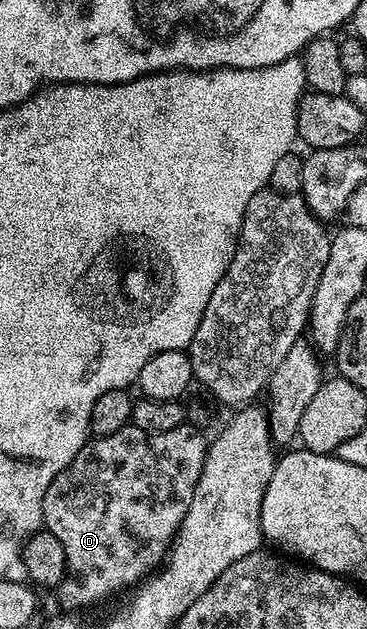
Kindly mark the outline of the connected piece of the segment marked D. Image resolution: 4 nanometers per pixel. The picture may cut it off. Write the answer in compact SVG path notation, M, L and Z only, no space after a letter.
M131 424L120 432L112 432L112 436L91 437L84 449L72 460L72 464L68 464L68 468L61 470L56 476L56 480L52 480L52 484L48 484L48 492L44 492L44 504L42 505L42 524L45 529L52 532L52 536L56 536L56 540L60 540L60 548L64 548L66 574L62 578L62 583L56 588L56 594L58 594L59 600L70 609L67 611L78 612L74 610L82 610L85 606L94 606L97 602L102 602L105 598L120 593L121 590L127 589L126 591L129 591L139 582L149 578L163 565L173 540L178 535L180 524L188 512L188 504L192 504L192 496L196 492L200 472L206 463L208 438L205 438L198 430L201 429L184 424L180 428L172 428L172 432L146 434Z

